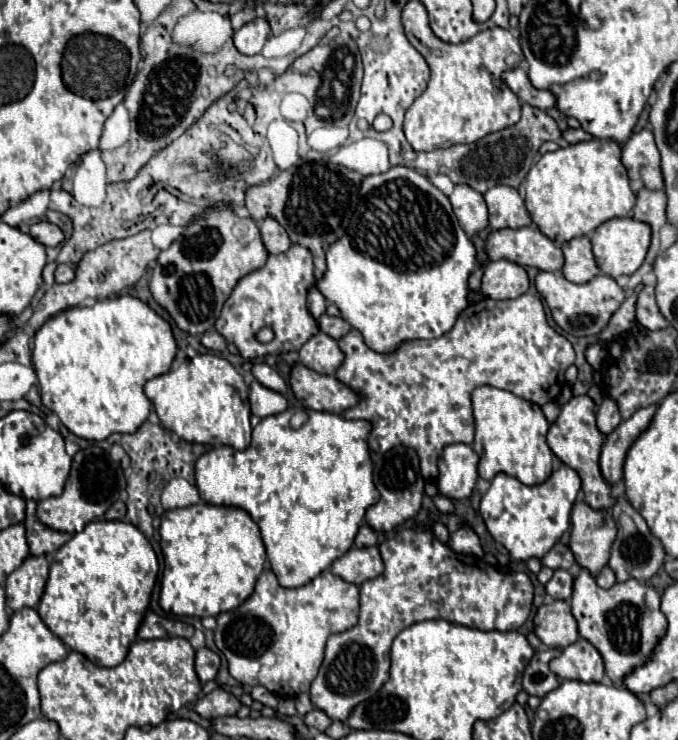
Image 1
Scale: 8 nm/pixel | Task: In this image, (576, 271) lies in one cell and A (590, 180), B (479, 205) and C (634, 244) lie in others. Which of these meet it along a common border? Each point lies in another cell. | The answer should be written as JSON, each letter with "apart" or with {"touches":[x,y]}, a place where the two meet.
{"A":{"touches":[573,238]},"B":"apart","C":{"touches":[593,255]}}

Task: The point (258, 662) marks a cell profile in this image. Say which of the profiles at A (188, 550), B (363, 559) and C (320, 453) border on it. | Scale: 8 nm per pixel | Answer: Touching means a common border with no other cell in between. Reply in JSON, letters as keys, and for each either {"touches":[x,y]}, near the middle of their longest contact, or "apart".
{"A":{"touches":[248,597]},"B":{"touches":[343,578]},"C":{"touches":[297,586]}}

